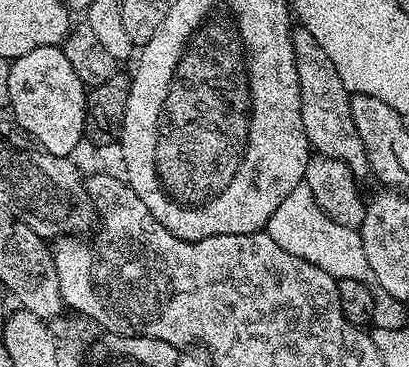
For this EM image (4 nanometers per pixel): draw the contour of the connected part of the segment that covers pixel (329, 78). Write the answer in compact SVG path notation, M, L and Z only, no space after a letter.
M301 27L294 29L293 49L300 83L304 131L310 140L311 150L323 157L331 157L333 161L343 161L356 175L362 175L362 172L365 174L368 169L366 152L364 143L360 143L356 123L352 123L350 110L352 95L344 87L336 67L332 67L332 59L328 59L327 53L317 43L312 33Z

